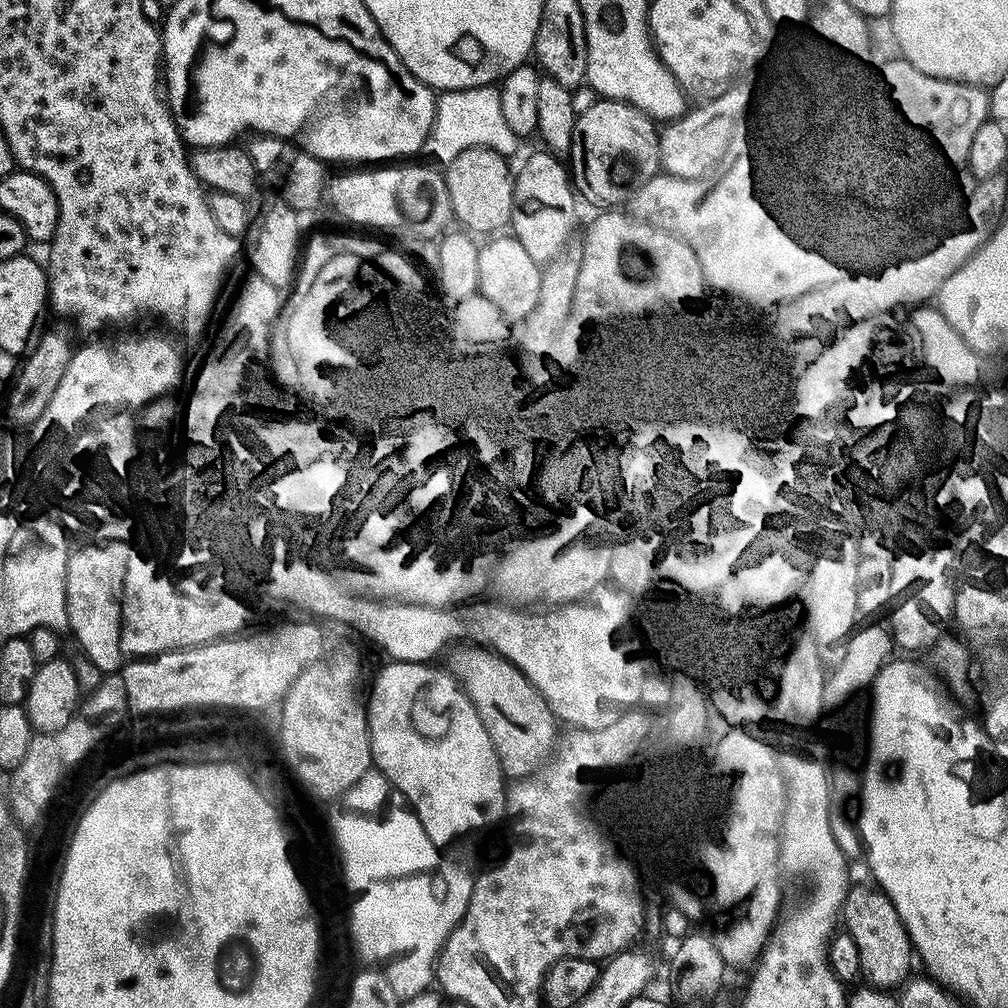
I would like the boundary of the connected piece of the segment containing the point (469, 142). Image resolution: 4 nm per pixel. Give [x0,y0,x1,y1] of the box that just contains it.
[429,85,519,166]

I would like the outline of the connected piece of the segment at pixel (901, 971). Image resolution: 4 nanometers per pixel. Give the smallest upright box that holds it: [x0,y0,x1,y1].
[840,883,914,990]

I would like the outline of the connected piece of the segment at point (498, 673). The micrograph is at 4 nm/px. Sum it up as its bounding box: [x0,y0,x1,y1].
[446,642,558,778]

